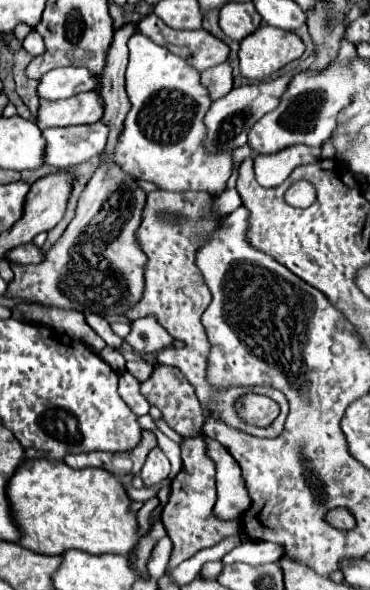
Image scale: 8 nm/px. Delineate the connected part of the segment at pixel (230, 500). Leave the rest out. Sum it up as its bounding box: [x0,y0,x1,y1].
[208,440,250,520]

